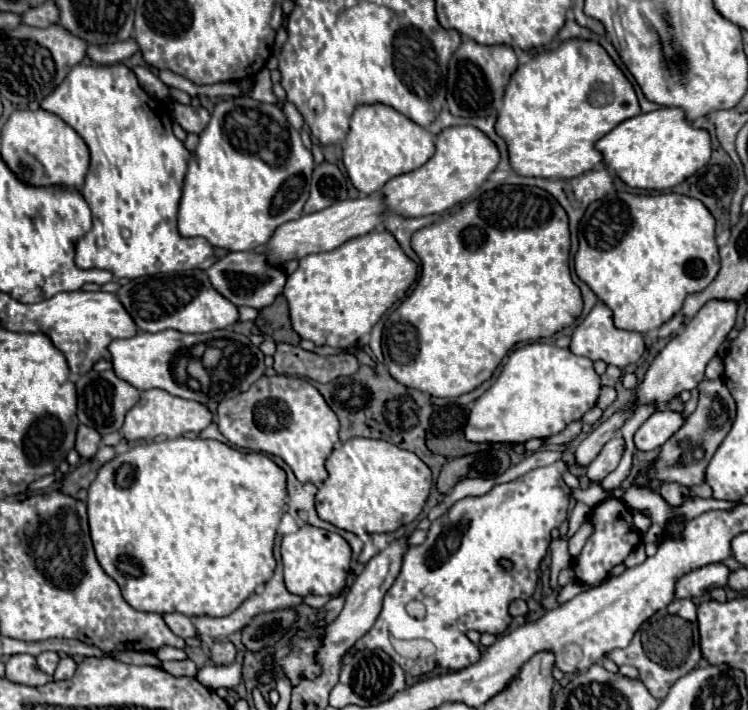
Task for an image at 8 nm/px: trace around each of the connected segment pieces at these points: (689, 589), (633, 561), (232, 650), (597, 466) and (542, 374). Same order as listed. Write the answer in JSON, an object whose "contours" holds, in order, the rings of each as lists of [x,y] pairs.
{"contours":[[[[707,564],[703,568],[697,568],[679,578],[675,594],[677,598],[699,598],[707,590],[725,588],[729,572],[731,570],[725,564]]],[[[643,543],[639,544],[625,559],[624,564],[627,568],[635,567],[643,563],[647,558],[645,548],[643,548]]],[[[217,640],[211,648],[211,660],[215,664],[233,664],[237,656],[237,648],[229,640]]],[[[623,436],[611,438],[603,450],[599,452],[599,456],[589,464],[587,468],[587,476],[591,478],[591,482],[601,482],[609,472],[613,472],[621,460],[621,454],[625,450],[625,440]]],[[[527,344],[517,348],[507,364],[503,366],[499,378],[493,382],[493,386],[475,400],[467,428],[465,428],[465,438],[471,442],[511,442],[511,444],[523,444],[529,438],[549,438],[557,432],[561,432],[567,424],[573,420],[581,420],[585,412],[589,412],[599,398],[601,382],[597,372],[593,370],[593,362],[575,356],[571,350],[563,350],[553,344]]]]}

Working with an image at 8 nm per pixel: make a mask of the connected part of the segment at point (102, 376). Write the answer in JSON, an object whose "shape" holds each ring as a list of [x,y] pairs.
{"shape":[[[91,370],[83,376],[77,378],[77,394],[79,394],[79,408],[77,408],[77,418],[81,424],[95,428],[101,436],[119,432],[125,420],[125,414],[137,404],[139,400],[139,390],[131,386],[129,382],[121,380],[115,376],[113,370]]]}

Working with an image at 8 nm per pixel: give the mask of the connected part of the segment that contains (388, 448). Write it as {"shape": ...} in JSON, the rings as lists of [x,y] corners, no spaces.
{"shape":[[[351,438],[327,458],[329,478],[317,492],[317,512],[323,520],[353,534],[395,532],[411,524],[431,492],[431,470],[413,452],[385,440]]]}

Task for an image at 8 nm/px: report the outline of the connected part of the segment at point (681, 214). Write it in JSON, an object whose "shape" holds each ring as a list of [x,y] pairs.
{"shape":[[[617,192],[611,194],[603,200],[597,200],[595,204],[591,204],[587,208],[587,212],[583,214],[581,222],[579,222],[579,252],[575,254],[575,272],[577,276],[597,294],[599,300],[603,300],[615,314],[615,326],[621,330],[635,330],[635,332],[655,332],[661,324],[665,324],[667,320],[671,320],[683,306],[685,298],[691,292],[699,292],[703,288],[707,288],[717,272],[719,272],[719,252],[717,252],[717,244],[715,244],[715,218],[713,214],[705,208],[703,202],[699,202],[697,198],[689,198],[683,194],[631,194],[631,192]]]}

